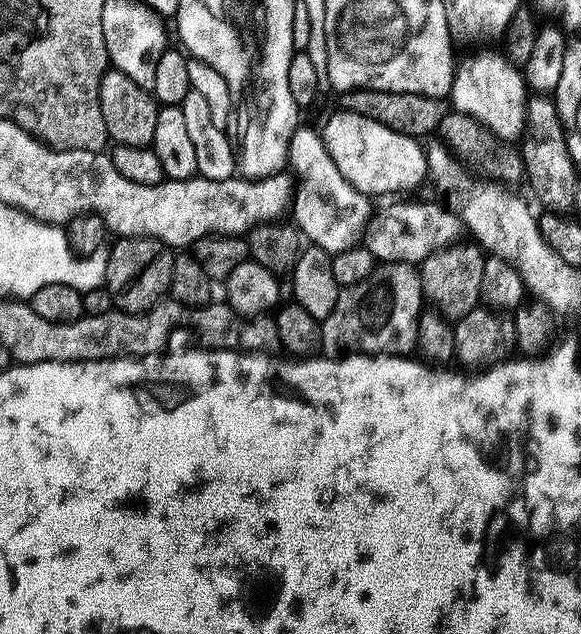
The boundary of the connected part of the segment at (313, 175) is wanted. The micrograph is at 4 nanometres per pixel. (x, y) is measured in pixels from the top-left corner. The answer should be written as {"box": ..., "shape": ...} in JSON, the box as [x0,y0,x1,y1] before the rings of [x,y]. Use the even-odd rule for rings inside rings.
{"box":[287,127,364,245],"shape":[[[296,127],[291,136],[291,145],[287,150],[289,168],[295,171],[299,179],[293,188],[293,212],[295,208],[294,223],[300,233],[307,236],[312,245],[330,245],[331,235],[339,231],[343,224],[355,224],[363,212],[364,197],[347,181],[337,170],[329,150],[323,145],[322,135],[311,128]]]}

